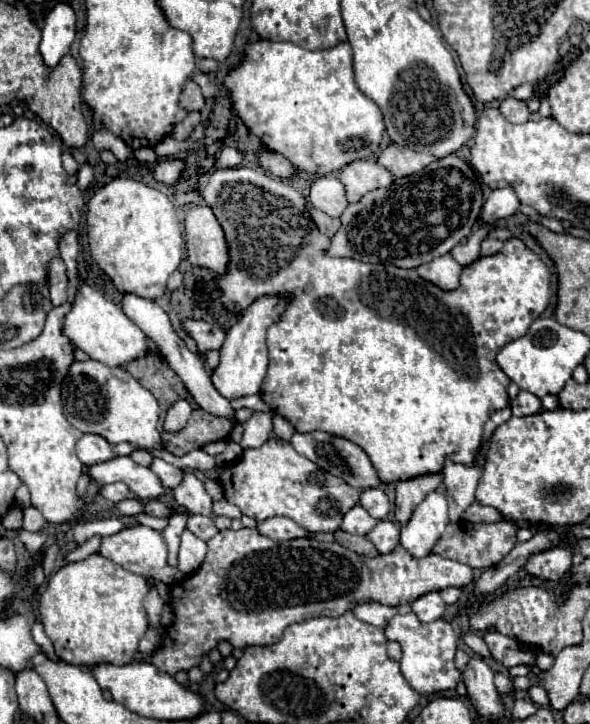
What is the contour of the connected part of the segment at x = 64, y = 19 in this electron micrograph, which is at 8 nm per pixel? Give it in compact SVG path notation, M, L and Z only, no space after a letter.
M57 3L43 27L41 55L49 67L55 67L63 55L69 53L69 47L75 39L75 11L69 3Z

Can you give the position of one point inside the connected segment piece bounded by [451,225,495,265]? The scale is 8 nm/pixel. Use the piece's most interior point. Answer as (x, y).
(463, 254)

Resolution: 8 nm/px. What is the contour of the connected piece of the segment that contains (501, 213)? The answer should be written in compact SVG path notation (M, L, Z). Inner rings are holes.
M511 187L493 189L491 195L487 197L483 209L481 209L481 221L491 223L495 219L505 219L505 217L513 215L519 205L521 203L519 203L519 199Z

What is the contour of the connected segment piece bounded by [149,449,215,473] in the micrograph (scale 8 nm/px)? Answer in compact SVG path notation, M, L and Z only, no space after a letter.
M159 449L159 451L149 451L149 453L153 453L155 457L165 459L167 463L171 463L171 465L175 465L175 467L179 467L179 469L203 471L203 473L215 469L215 457L209 455L209 453L205 453L203 449L193 449L193 451L189 451L189 453L183 455L183 457L177 457L177 455L167 453L167 451L161 451L161 449Z

